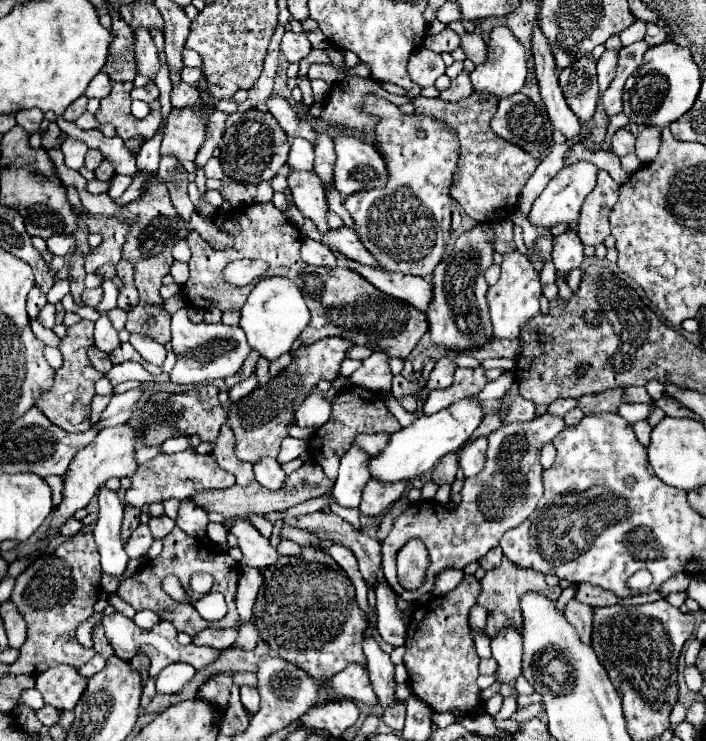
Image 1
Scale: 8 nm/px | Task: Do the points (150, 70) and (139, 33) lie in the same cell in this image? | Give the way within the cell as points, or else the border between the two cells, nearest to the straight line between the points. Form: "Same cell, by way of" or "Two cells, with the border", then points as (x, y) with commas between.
Same cell, by way of (149, 57)

